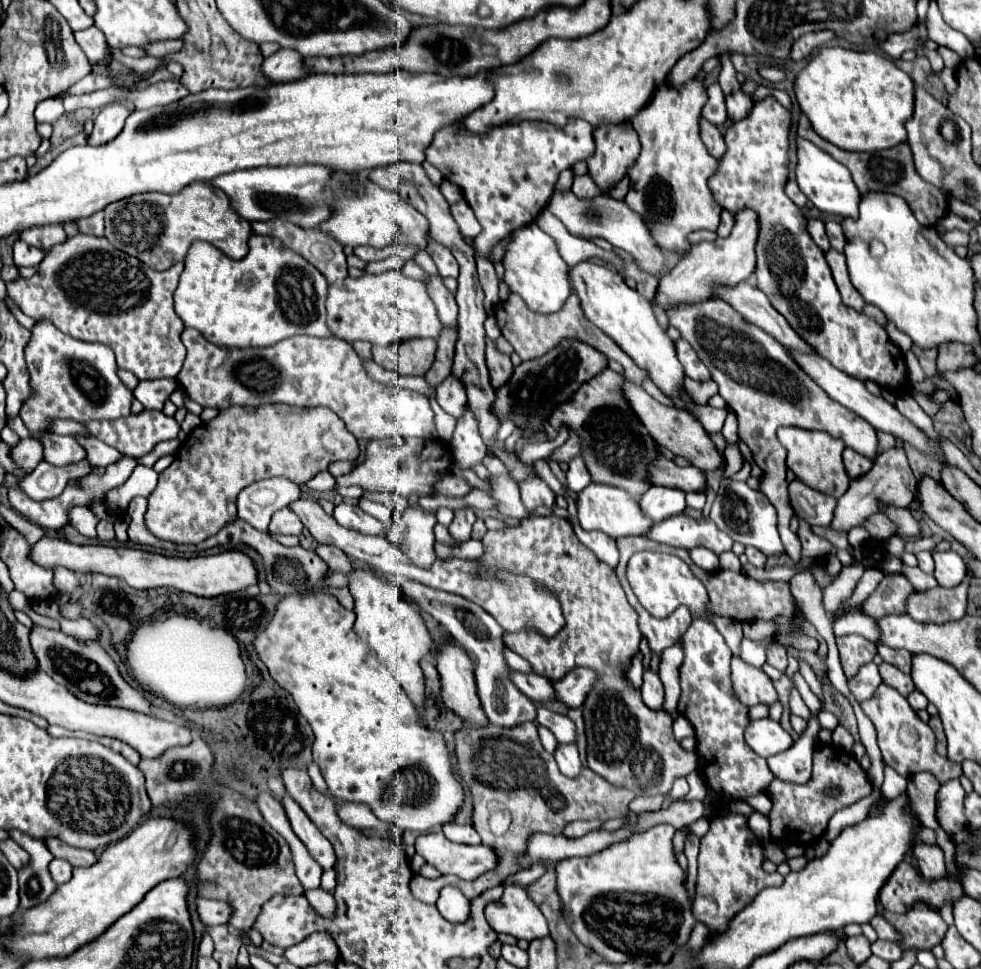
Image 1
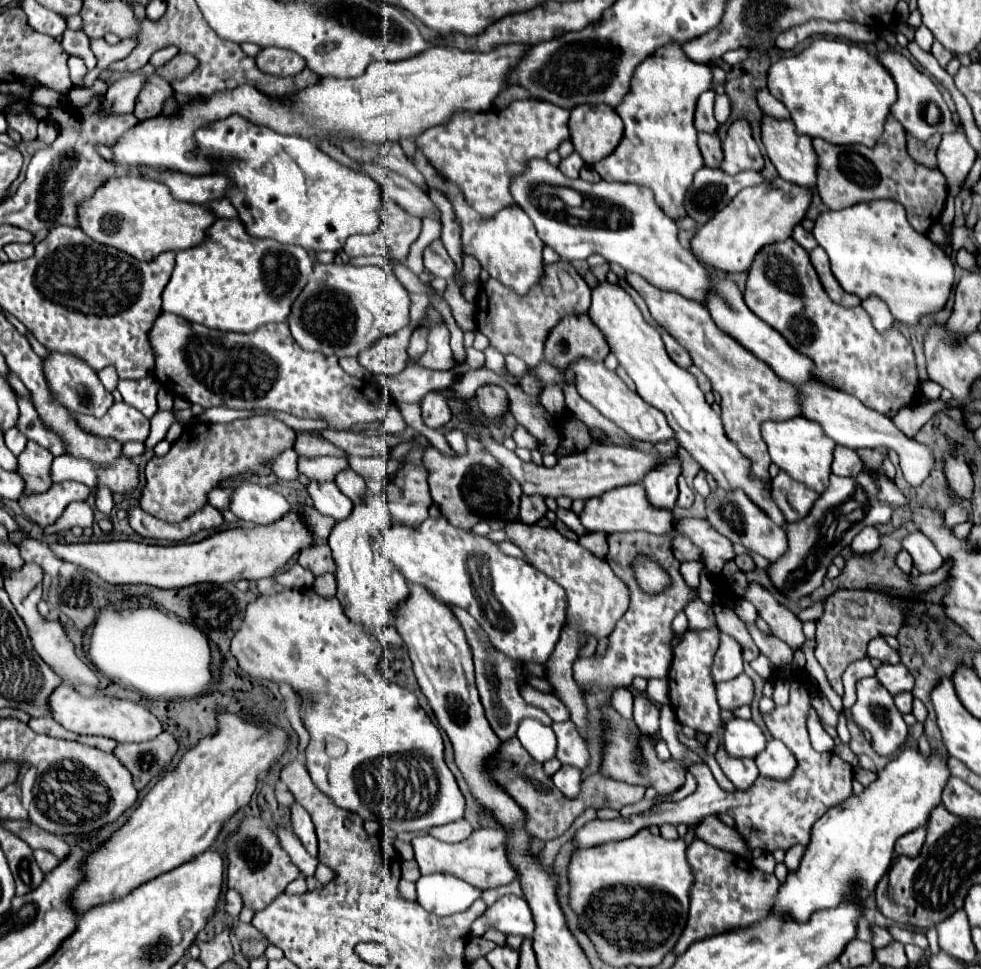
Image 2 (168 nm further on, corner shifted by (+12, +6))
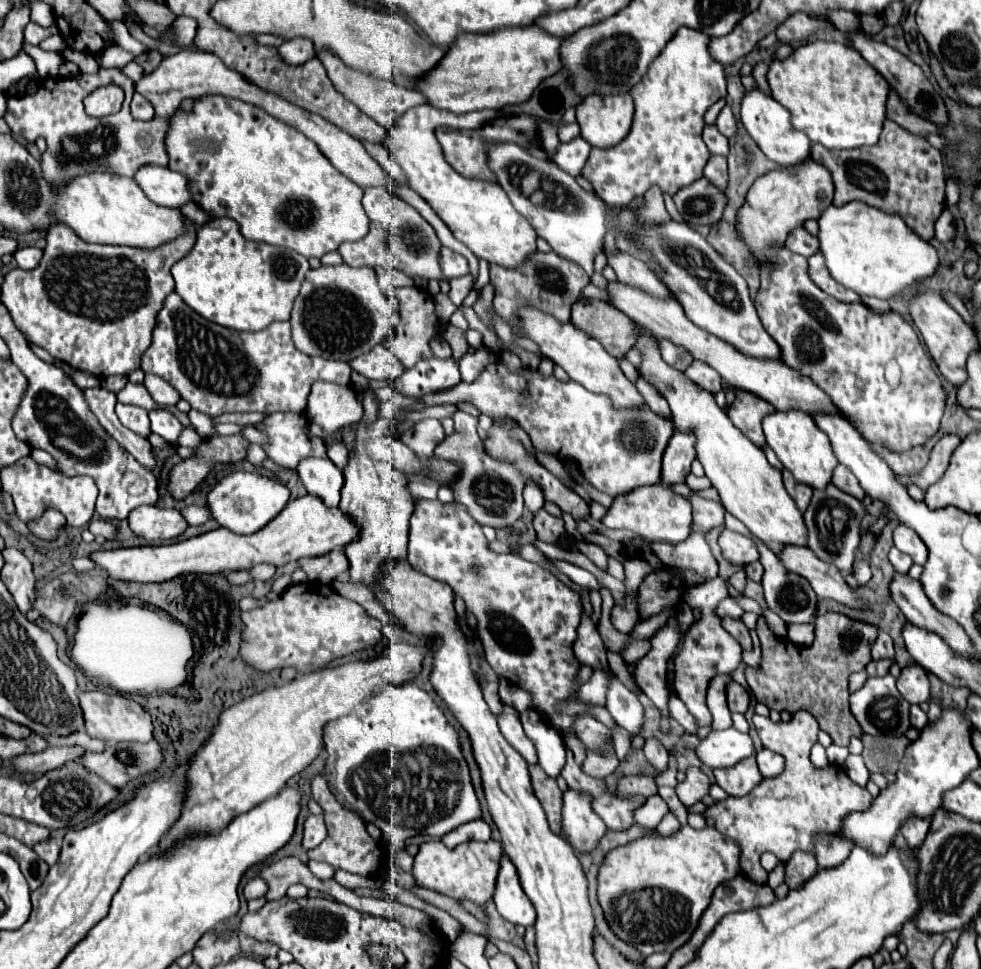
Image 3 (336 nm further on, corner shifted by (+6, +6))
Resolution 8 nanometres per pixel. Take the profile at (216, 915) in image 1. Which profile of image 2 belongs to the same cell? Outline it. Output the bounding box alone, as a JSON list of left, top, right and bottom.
[226,890,242,918]

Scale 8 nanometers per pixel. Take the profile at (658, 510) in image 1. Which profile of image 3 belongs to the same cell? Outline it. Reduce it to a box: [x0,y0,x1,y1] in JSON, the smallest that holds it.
[660,430,696,486]

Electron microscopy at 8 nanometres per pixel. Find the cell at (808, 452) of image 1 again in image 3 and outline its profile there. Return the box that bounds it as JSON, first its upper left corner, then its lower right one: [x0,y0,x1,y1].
[762,410,838,490]

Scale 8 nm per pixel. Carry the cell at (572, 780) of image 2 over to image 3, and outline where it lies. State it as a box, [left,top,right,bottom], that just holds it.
[562,788,608,852]

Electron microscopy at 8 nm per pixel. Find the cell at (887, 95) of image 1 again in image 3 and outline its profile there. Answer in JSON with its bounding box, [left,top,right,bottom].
[768,40,890,150]

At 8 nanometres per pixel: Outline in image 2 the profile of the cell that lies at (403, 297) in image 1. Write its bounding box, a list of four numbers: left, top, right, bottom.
[288,264,410,356]

